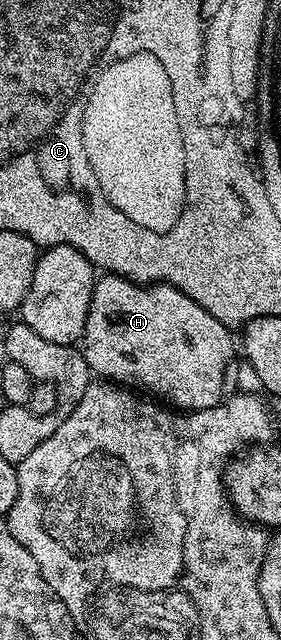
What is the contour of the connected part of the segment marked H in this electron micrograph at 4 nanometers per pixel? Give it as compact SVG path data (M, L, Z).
M103 274L96 279L93 298L89 302L81 351L87 367L96 377L128 390L150 394L176 409L200 412L223 403L236 391L240 357L236 337L234 340L231 336L234 336L232 329L217 322L205 306L197 306L189 294L171 284L135 284L124 276Z

